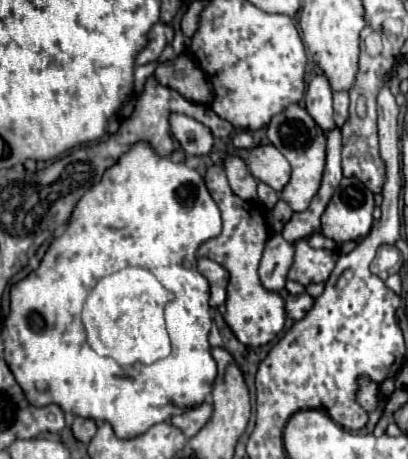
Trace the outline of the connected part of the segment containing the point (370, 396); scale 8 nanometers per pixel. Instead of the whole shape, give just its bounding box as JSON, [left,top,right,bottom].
[357,378,379,412]

